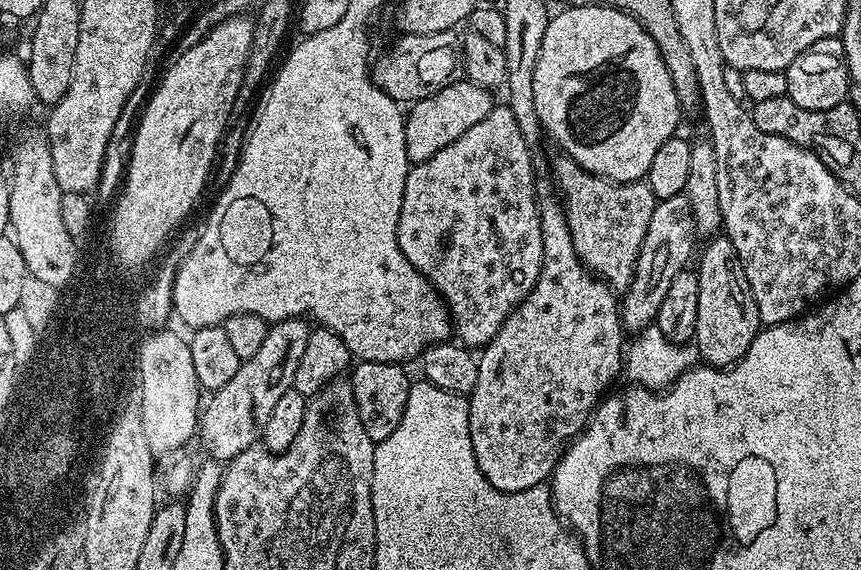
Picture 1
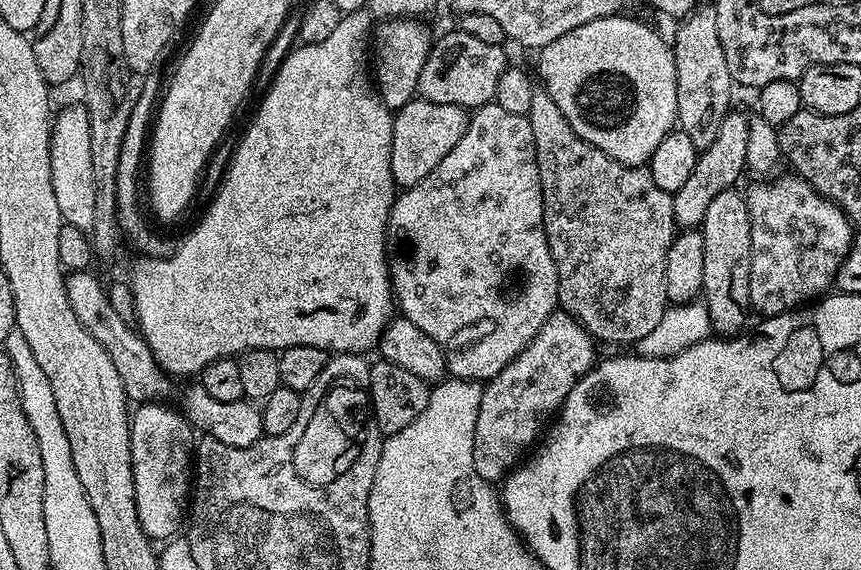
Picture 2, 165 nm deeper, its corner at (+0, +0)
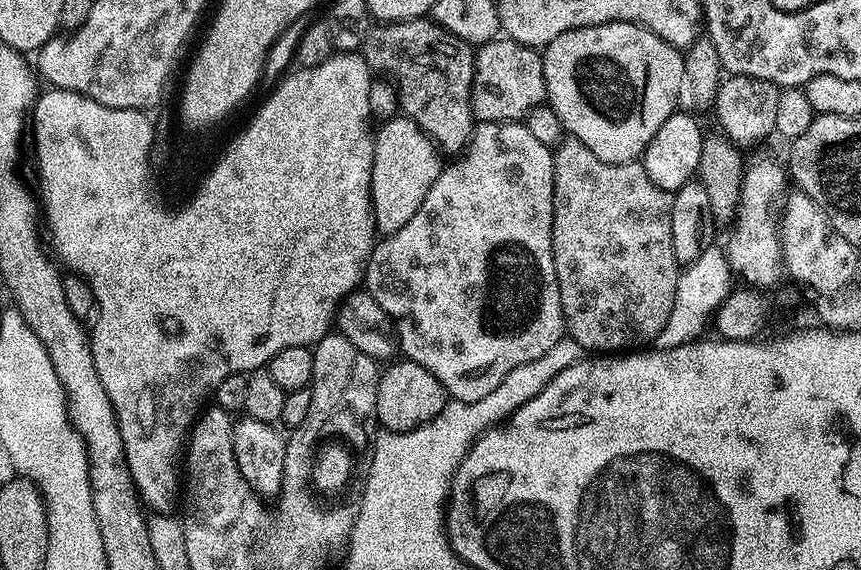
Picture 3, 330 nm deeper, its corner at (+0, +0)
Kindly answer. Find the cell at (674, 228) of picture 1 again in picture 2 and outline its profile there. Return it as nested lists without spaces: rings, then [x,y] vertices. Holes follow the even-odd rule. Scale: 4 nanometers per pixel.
[[[729,110],[726,118],[722,118],[722,127],[718,130],[714,142],[710,142],[710,146],[706,146],[697,155],[690,178],[686,178],[685,184],[672,193],[677,229],[699,229],[704,223],[710,202],[714,202],[714,198],[718,198],[718,194],[722,194],[722,190],[733,187],[737,183],[735,180],[740,175],[745,175],[748,116],[736,111]]]

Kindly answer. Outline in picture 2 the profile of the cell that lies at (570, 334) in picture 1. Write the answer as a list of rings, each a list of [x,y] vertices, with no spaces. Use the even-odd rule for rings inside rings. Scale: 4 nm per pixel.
[[[563,310],[551,312],[546,318],[546,322],[542,328],[538,330],[538,334],[534,334],[532,341],[530,341],[529,344],[525,346],[525,348],[520,351],[500,373],[493,376],[491,380],[483,385],[484,393],[482,394],[482,406],[478,406],[478,422],[474,422],[474,470],[478,470],[480,477],[489,482],[503,481],[504,477],[525,459],[529,449],[541,439],[546,425],[557,415],[557,413],[559,413],[560,407],[563,406],[564,399],[570,394],[572,387],[575,386],[577,382],[579,382],[580,379],[582,379],[582,377],[584,377],[584,375],[597,363],[598,355],[596,356],[595,347],[597,348],[597,345],[594,343],[591,334],[588,333],[579,322],[573,320],[571,314]]]

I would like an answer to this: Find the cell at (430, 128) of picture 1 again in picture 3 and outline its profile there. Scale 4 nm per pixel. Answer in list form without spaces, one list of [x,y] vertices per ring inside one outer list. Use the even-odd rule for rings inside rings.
[[[403,114],[383,121],[374,132],[374,166],[370,194],[372,195],[372,213],[377,233],[387,234],[402,230],[414,214],[418,214],[418,206],[422,206],[426,194],[430,194],[430,186],[438,178],[442,167],[441,149],[436,147],[416,123]]]

